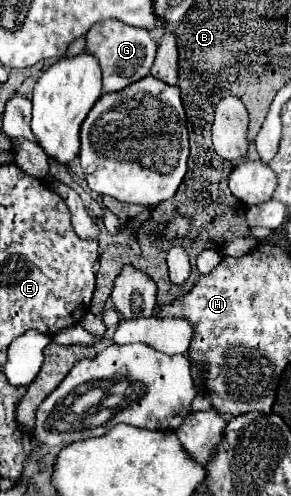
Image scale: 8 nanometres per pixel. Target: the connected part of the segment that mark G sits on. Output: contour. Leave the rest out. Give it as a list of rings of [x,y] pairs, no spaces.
[[[108,18],[108,20],[94,24],[88,30],[86,48],[100,62],[102,76],[104,76],[104,92],[118,92],[118,90],[126,88],[128,84],[150,74],[158,42],[154,42],[150,32],[144,28],[134,28],[134,26],[128,26],[128,24],[118,22],[114,18]]]

